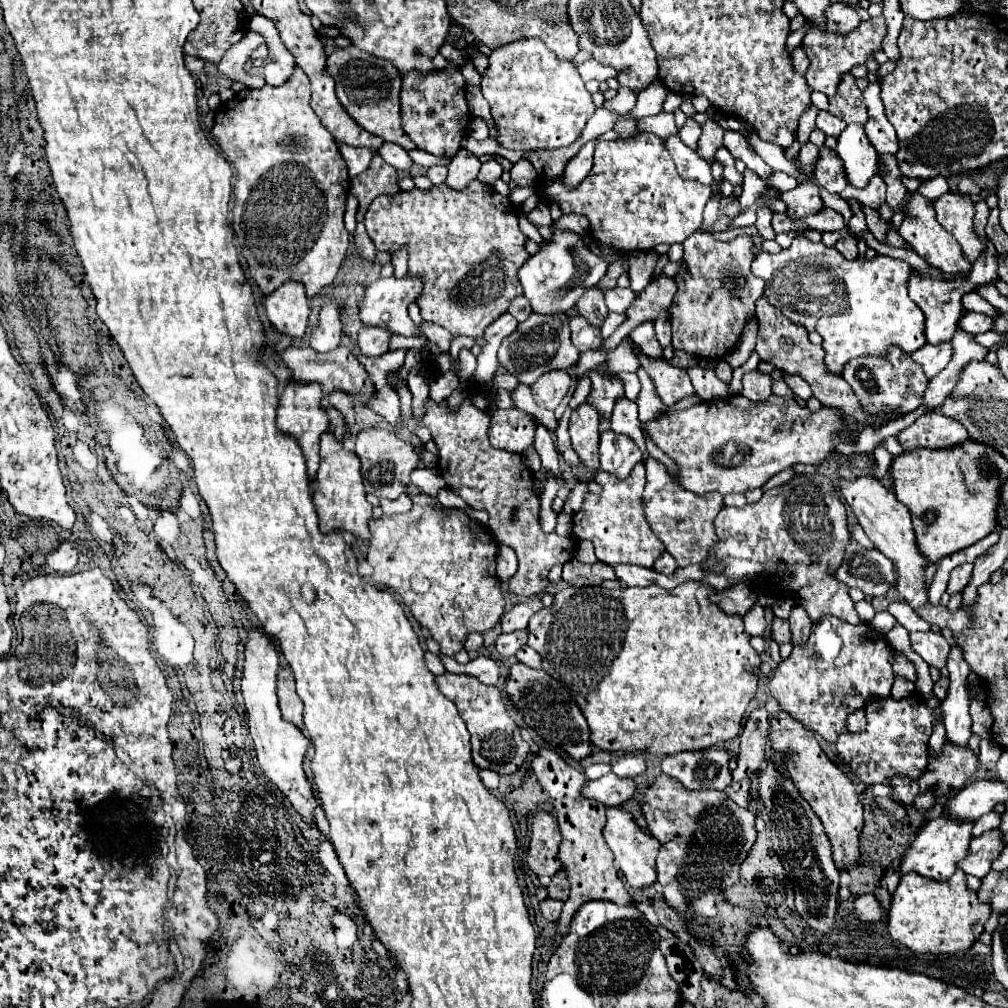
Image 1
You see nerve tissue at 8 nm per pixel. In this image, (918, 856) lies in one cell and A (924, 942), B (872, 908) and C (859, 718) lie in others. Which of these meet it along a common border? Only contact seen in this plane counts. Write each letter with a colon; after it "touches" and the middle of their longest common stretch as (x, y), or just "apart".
A: touches (929, 877)
B: apart
C: apart

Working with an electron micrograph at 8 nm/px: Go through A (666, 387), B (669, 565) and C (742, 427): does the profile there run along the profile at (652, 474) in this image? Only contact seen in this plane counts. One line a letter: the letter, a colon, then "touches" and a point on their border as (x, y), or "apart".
A: apart
B: touches (673, 557)
C: touches (696, 492)

